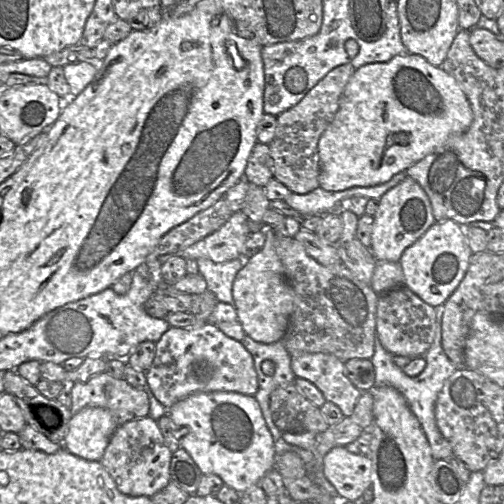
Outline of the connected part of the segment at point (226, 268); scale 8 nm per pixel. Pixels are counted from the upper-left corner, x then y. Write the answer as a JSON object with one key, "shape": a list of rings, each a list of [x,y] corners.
{"shape":[[[199,258],[196,262],[199,273],[206,281],[207,290],[212,292],[218,301],[233,305],[233,282],[244,266],[244,259],[214,262],[208,258]]]}

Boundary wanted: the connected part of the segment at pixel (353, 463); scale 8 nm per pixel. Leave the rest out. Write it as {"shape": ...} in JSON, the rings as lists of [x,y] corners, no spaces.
{"shape":[[[334,446],[325,455],[323,460],[323,473],[334,486],[338,497],[343,502],[354,502],[372,486],[372,462],[362,454],[354,454],[345,446]]]}

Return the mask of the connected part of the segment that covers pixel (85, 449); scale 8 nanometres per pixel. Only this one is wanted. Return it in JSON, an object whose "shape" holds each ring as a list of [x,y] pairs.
{"shape":[[[84,407],[69,421],[63,448],[85,460],[101,461],[117,427],[111,411],[101,407]]]}

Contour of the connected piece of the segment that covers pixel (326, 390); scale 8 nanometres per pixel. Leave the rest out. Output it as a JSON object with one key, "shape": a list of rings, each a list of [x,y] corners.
{"shape":[[[306,353],[291,357],[291,368],[297,378],[312,382],[323,394],[326,401],[337,405],[345,417],[353,414],[362,391],[358,389],[345,374],[345,362],[329,353]]]}

